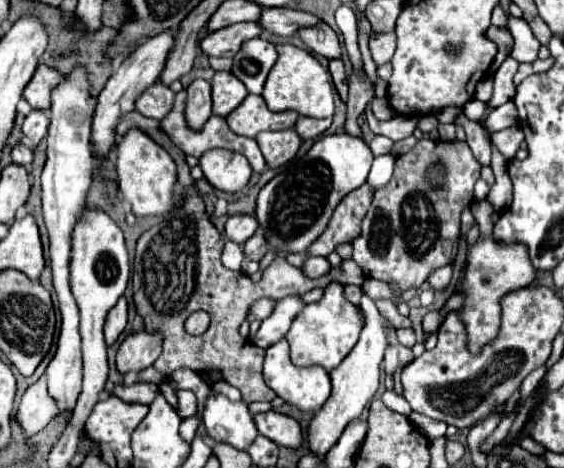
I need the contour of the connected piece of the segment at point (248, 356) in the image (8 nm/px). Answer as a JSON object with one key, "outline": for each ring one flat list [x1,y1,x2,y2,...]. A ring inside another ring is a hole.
{"outline":[[138,111,126,113,118,125,116,135,124,135,128,129,138,127,148,137,152,137,158,145,162,145,174,163,178,165,178,185,180,185,180,207,168,215,162,223,150,227,136,245,136,259,132,267,132,285,134,285,134,303,138,313,144,317,146,331,158,331,164,337,164,351,154,363,154,367,166,375,170,375,178,367,190,367,194,371,204,371,206,367,216,367,222,373,222,379,242,391,244,403,254,401,272,401,276,395,262,379,262,361,264,351,254,347,248,339,240,337,238,327,246,319,250,305,260,297,282,299,288,295,302,295,312,291,314,287,328,287,332,281,340,285,362,285,364,273,352,259,342,261,340,267,332,267,328,275,310,281,302,277,298,267,286,263,284,257,276,257,268,269,262,273,262,279,254,283,244,273,234,273,226,269,220,261,224,237,206,217,206,207,200,191,190,177,190,167,186,165,186,155,170,141,166,133,162,133,160,123,156,119,148,119],[194,311,210,313,212,321,204,335,194,337,184,331,184,321]]}

